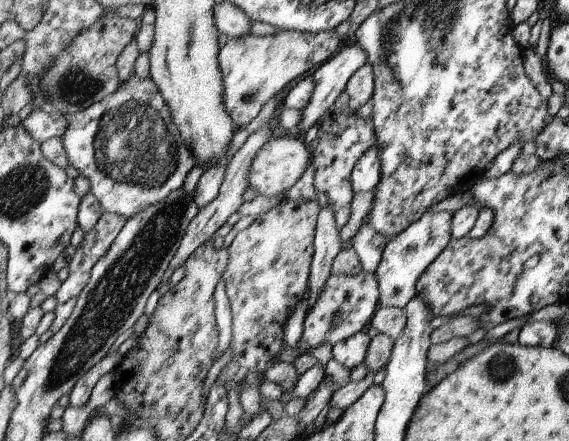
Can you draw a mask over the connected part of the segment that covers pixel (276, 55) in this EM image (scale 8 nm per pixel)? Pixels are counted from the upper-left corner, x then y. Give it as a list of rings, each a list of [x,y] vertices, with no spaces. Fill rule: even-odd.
[[[281,29],[277,32],[272,36],[250,33],[242,38],[228,39],[224,48],[220,48],[226,108],[236,129],[248,126],[270,98],[274,98],[282,88],[286,90],[286,86],[292,86],[296,78],[302,78],[306,72],[311,73],[316,66],[326,63],[340,46],[340,36],[334,29],[316,34]]]

